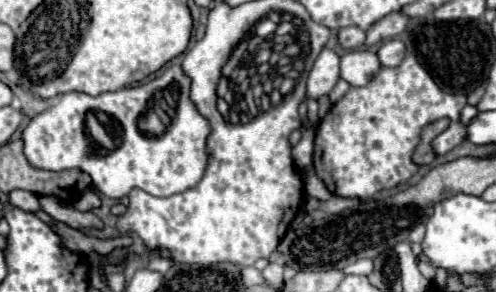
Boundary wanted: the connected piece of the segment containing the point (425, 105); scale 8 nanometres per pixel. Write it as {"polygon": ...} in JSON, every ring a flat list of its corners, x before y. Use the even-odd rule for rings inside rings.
{"polygon":[[406,54,406,58,402,60,400,66,396,66,396,68,382,66,380,72,366,86,360,86,360,88,352,86,328,110,328,114,320,122,320,126,316,130,316,138,314,138,316,174,322,178,324,186,332,194,344,196,344,198,364,200,364,198,370,198,372,194,380,192,380,190,394,188,394,186,406,182,418,170,418,166,414,166,410,156,414,152,414,146,418,144,418,134,420,134,422,126,426,126,438,118,446,118,446,116,450,120,450,126,432,140,434,154,446,154,464,142,466,126,460,124,460,110,464,106,466,106,466,94,442,92,438,88,438,84,432,80,432,76,418,64,418,60,412,54]]}

